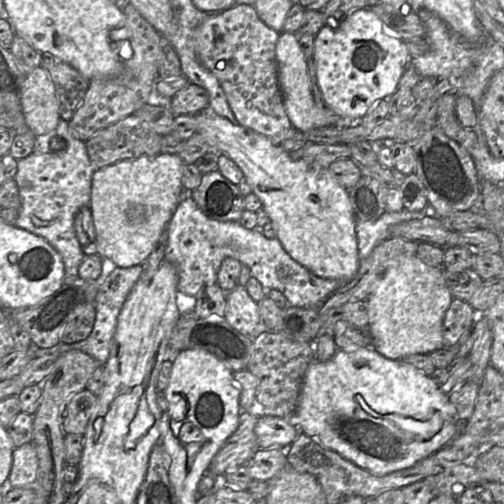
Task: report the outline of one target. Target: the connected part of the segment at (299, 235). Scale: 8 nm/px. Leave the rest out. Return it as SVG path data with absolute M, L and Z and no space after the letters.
M208 106L195 116L198 133L212 149L229 157L243 172L285 251L318 277L351 281L359 270L360 259L349 191L327 168L304 158L293 160L269 137L232 123Z

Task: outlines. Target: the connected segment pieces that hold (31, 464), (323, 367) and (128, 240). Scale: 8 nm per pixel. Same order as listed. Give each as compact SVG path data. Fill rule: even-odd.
M32 442L14 448L12 467L6 488L22 488L35 483L38 472L38 456Z
M363 347L354 350L337 349L332 358L324 362L313 359L303 379L297 409L290 419L293 420L300 432L317 440L324 448L338 453L357 467L368 470L376 475L384 475L411 468L421 460L436 453L459 435L461 423L458 420L455 407L449 401L448 395L440 389L440 385L436 384L431 377L425 375L404 360L386 358L372 347Z
M159 153L125 159L96 170L92 176L90 209L97 240L97 251L103 260L127 268L143 264L155 248L162 232L175 212L183 189L184 162L178 154Z

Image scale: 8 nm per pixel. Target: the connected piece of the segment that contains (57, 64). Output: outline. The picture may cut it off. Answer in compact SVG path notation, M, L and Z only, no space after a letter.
M53 55L42 56L40 67L47 72L54 84L60 118L69 122L84 100L90 80Z

